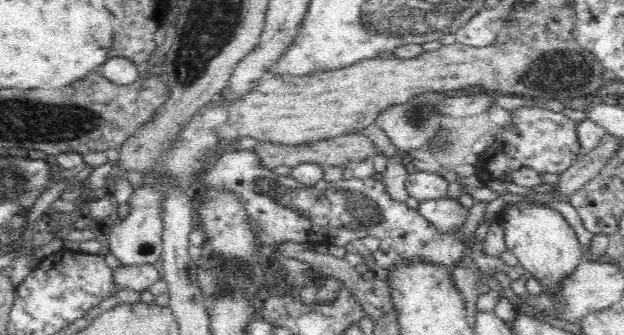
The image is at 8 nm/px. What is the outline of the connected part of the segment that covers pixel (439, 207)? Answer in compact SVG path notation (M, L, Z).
M447 196L421 200L417 209L444 231L451 231L456 223L464 223L468 215L468 211L457 200Z

